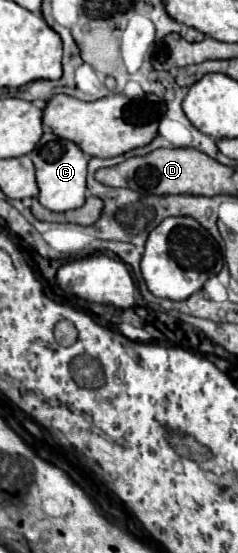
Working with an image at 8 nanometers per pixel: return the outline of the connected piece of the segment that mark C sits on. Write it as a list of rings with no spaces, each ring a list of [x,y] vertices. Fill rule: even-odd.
[[[44,130],[40,144],[28,154],[36,166],[36,182],[40,188],[38,200],[44,208],[52,212],[66,212],[80,208],[86,202],[86,176],[88,176],[88,156],[78,144],[56,136],[52,130]]]

